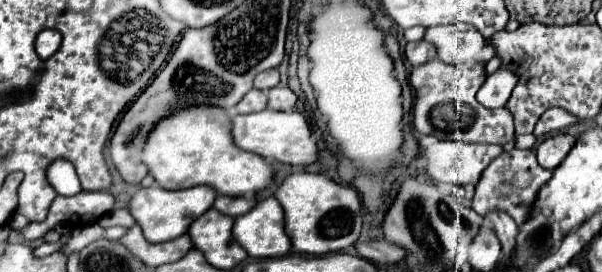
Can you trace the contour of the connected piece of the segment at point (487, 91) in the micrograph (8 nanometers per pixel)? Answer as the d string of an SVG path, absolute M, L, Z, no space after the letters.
M497 69L493 75L487 77L483 87L477 91L477 101L481 105L485 105L487 109L505 107L505 103L511 97L511 91L515 89L517 81L519 81L519 77L513 71Z

